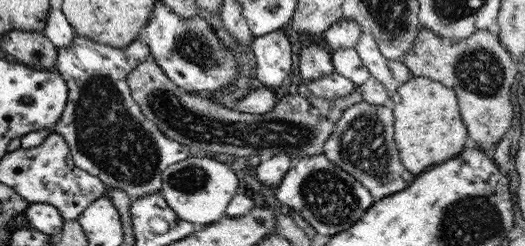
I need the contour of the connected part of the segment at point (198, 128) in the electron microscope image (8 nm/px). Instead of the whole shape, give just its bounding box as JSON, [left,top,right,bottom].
[126,60,361,162]

